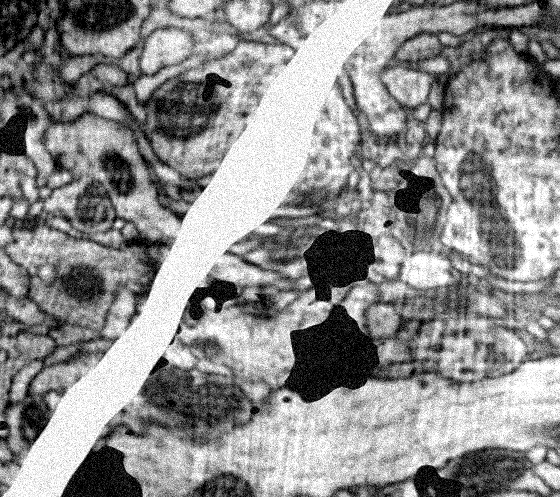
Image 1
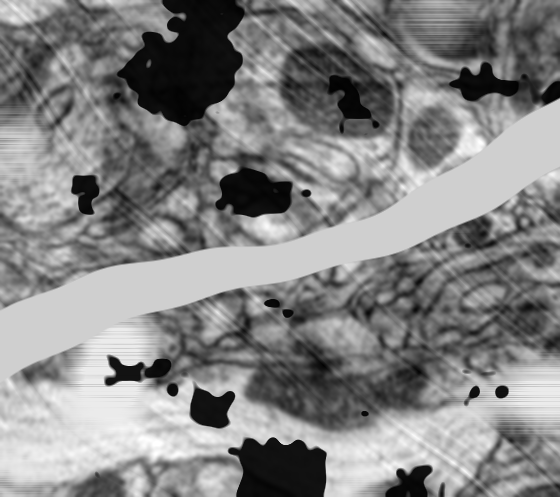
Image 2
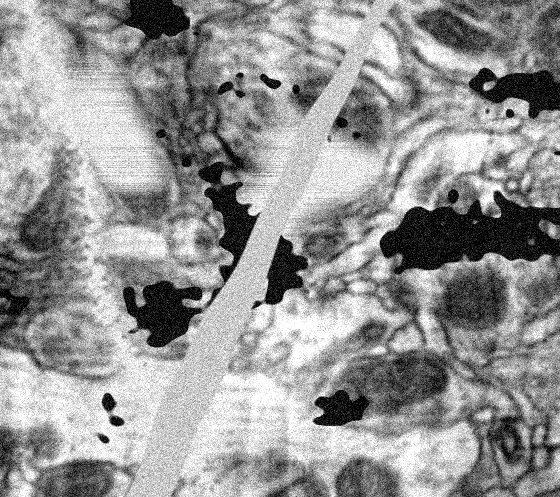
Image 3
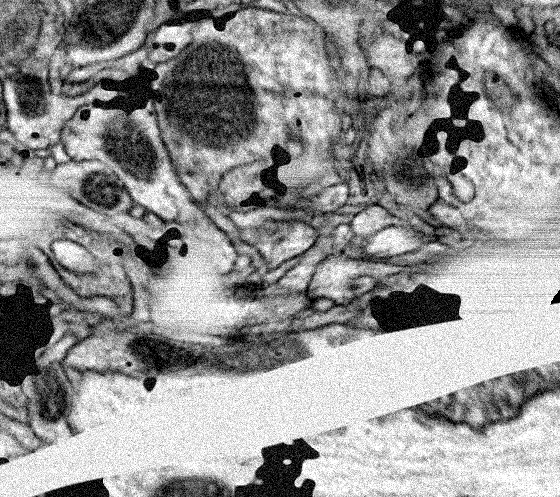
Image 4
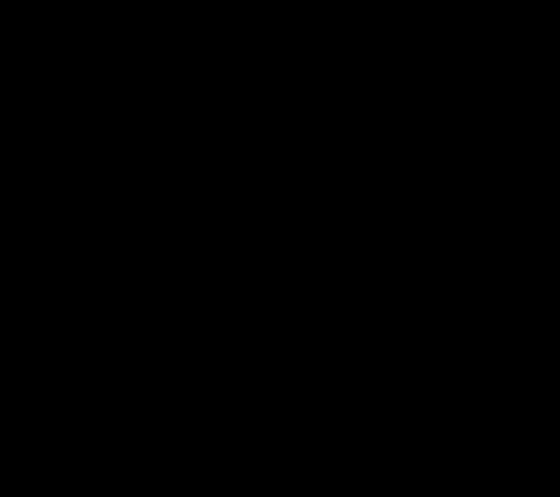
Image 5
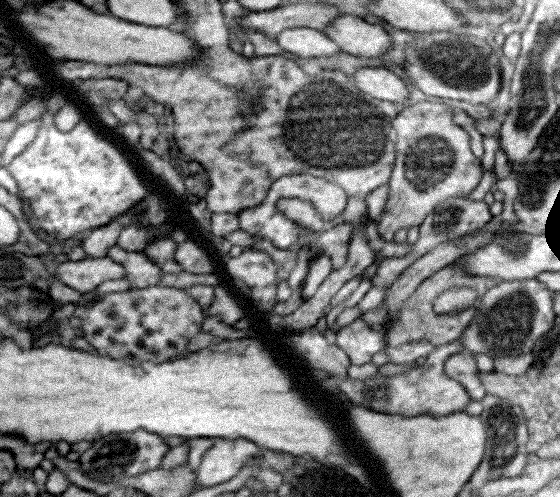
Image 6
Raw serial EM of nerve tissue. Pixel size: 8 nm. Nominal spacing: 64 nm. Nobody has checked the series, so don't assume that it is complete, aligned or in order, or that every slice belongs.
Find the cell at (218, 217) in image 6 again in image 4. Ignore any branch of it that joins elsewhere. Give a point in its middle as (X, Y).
(331, 199)

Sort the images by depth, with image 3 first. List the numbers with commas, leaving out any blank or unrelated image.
3, 1, 4, 2, 6

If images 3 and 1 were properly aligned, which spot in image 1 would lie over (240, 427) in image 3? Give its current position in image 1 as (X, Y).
(342, 451)

